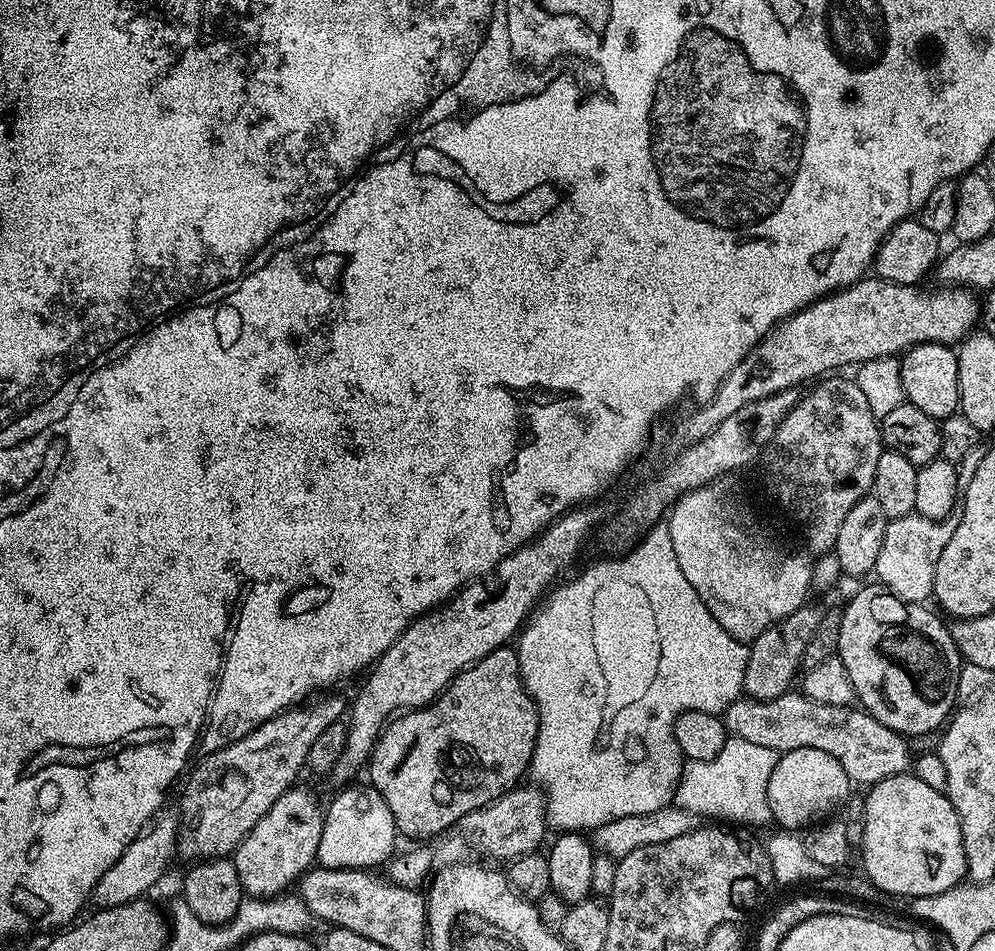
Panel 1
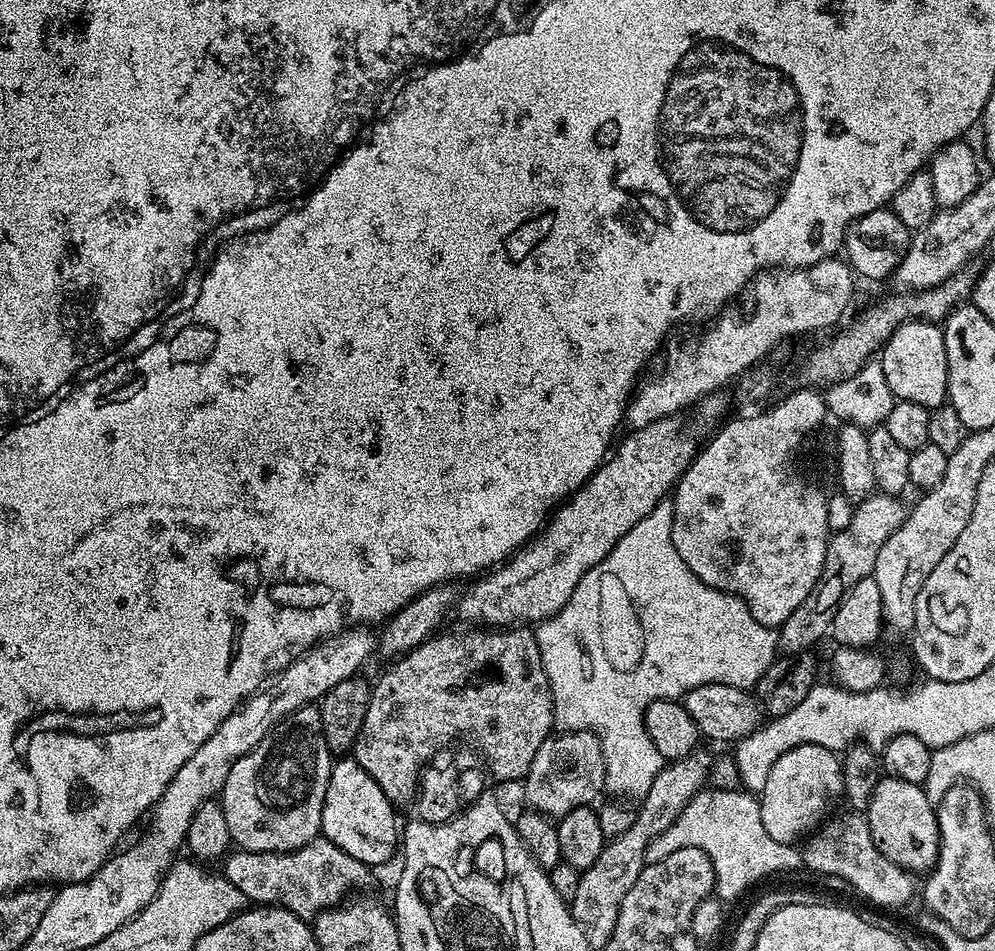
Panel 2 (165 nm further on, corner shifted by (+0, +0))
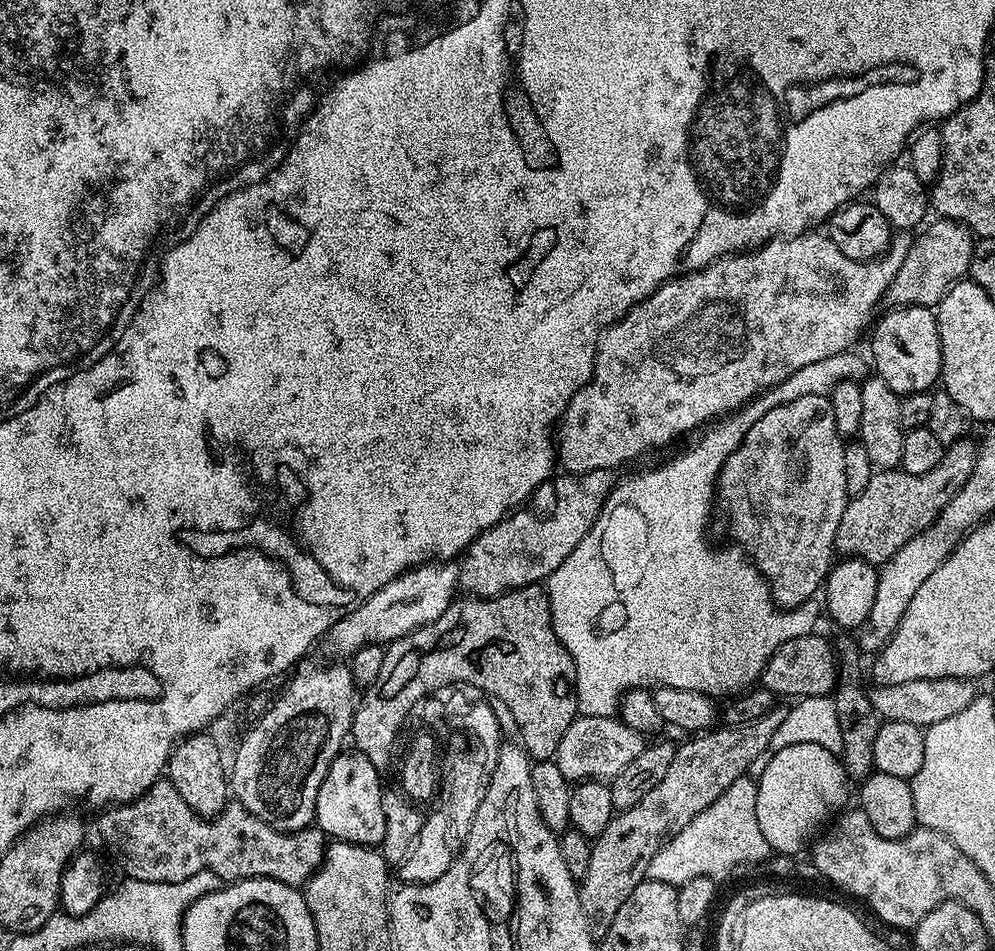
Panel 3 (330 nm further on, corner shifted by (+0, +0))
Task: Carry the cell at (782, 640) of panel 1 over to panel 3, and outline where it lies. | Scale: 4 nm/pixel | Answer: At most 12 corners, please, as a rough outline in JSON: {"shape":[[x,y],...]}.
{"shape":[[965,438],[921,476],[873,471],[835,551],[879,566],[936,521],[970,478]]}

